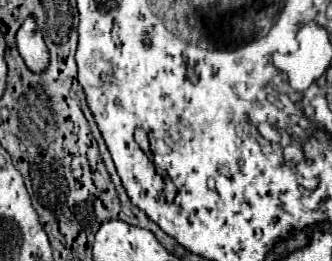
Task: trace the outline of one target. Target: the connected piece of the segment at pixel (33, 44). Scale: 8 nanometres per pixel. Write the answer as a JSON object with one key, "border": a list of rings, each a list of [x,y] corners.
{"border":[[[26,18],[20,30],[16,32],[16,48],[26,62],[28,70],[32,72],[44,72],[44,68],[50,62],[48,46],[42,40],[42,34],[34,22],[34,18]]]}

